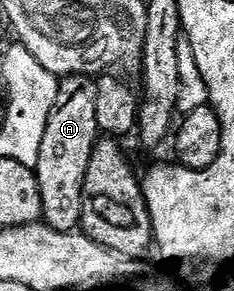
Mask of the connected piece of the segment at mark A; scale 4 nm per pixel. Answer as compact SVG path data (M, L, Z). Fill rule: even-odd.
M84 73L62 77L47 116L34 166L44 221L67 231L72 231L80 223L84 172L98 138L94 79Z

